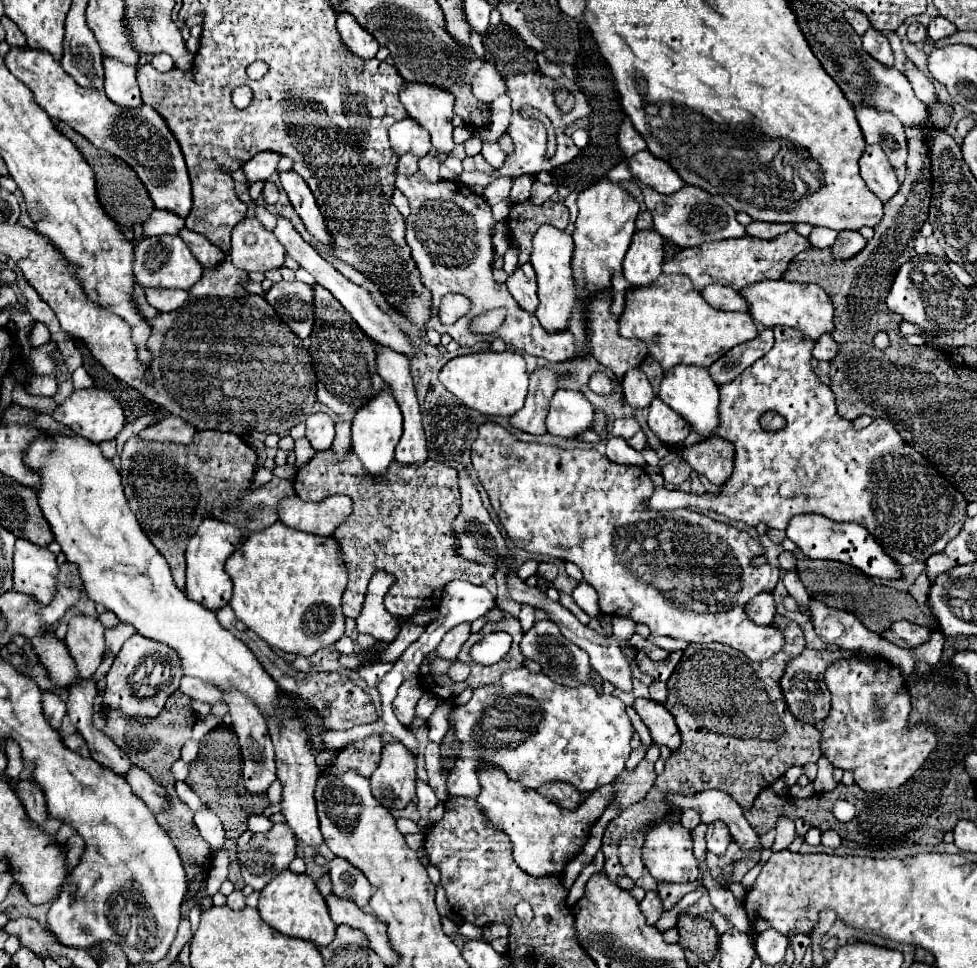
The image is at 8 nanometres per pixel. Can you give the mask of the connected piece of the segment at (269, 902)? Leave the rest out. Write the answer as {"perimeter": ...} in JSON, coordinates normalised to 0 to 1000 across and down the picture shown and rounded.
{"perimeter":[[[292,899],[281,909],[277,909],[267,919],[265,944],[277,959],[290,963],[292,967],[316,971],[324,979],[337,977],[337,973],[341,973],[341,969],[343,969],[345,955],[337,948],[333,928],[327,924],[322,911],[314,903],[300,903],[300,901]]]}

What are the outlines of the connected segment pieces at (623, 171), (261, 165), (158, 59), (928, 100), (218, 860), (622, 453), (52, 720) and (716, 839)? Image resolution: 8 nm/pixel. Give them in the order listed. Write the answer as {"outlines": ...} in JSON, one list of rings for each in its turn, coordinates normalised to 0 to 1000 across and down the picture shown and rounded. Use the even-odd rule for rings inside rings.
{"outlines":[[[[636,165],[625,178],[623,178],[623,184],[625,186],[629,186],[629,188],[636,188],[636,184],[642,184],[642,186],[648,186],[648,188],[652,188],[650,184],[648,184],[648,180],[644,178],[644,171],[642,171],[642,165]]],[[[265,157],[265,161],[259,161],[251,171],[251,186],[253,192],[257,192],[259,188],[271,188],[281,176],[284,176],[284,167],[286,167],[286,159],[281,157]]],[[[159,56],[155,62],[155,68],[163,74],[173,74],[177,70],[177,62],[173,56]]],[[[926,62],[926,72],[924,76],[928,79],[928,83],[932,85],[934,89],[934,95],[937,99],[947,105],[949,110],[953,110],[955,105],[959,105],[959,97],[957,97],[957,89],[953,87],[953,83],[932,64],[932,62]]],[[[231,877],[223,878],[212,905],[212,926],[217,927],[221,924],[227,912],[232,909],[234,903],[234,892],[234,879]]],[[[623,452],[621,455],[621,465],[619,471],[629,477],[629,479],[640,479],[640,481],[654,481],[660,483],[660,475],[656,467],[650,467],[644,463],[644,459],[638,452]]],[[[52,715],[44,717],[44,738],[46,738],[46,744],[50,746],[52,752],[56,752],[56,754],[62,752],[67,736],[69,736],[69,731],[58,717],[52,717]]],[[[740,849],[726,851],[726,855],[724,855],[724,878],[726,880],[738,884],[738,882],[742,882],[746,870],[748,870],[748,862]]]]}

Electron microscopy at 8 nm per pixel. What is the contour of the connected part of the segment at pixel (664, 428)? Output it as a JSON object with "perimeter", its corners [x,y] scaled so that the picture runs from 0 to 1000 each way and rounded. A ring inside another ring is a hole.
{"perimeter":[[[670,411],[664,419],[664,430],[662,430],[662,438],[666,442],[666,446],[679,457],[679,459],[697,459],[707,442],[703,438],[703,434],[699,434],[699,430],[693,430],[693,426],[689,426],[681,415],[677,415],[675,411]]]}

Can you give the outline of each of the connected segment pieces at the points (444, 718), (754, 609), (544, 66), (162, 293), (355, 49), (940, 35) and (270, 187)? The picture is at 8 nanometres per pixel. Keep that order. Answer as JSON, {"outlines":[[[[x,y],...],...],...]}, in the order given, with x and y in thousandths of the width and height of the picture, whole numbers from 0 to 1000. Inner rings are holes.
{"outlines":[[[[451,725],[445,736],[439,740],[437,748],[439,748],[439,764],[445,767],[445,769],[451,769],[455,756],[460,754],[460,736],[462,736],[462,729]]],[[[783,612],[783,614],[775,614],[767,624],[765,624],[765,634],[767,638],[773,643],[773,645],[779,645],[779,647],[785,647],[791,643],[791,636],[795,634],[795,624],[791,620],[791,614],[789,612]]],[[[550,56],[550,66],[552,66],[552,70],[554,70],[554,74],[558,79],[564,79],[564,81],[572,81],[574,79],[574,68],[558,62],[558,58],[554,58],[554,56]]],[[[148,298],[150,312],[163,322],[177,322],[189,314],[193,304],[189,300],[167,300],[167,298]]],[[[351,12],[349,17],[345,17],[345,31],[347,31],[351,43],[357,48],[357,52],[359,52],[363,58],[374,60],[374,62],[384,60],[384,56],[386,56],[386,52],[388,52],[386,41],[384,41],[378,33],[374,33],[374,31],[365,25],[365,21],[361,21],[361,17],[357,17],[357,14],[353,14],[353,12]]],[[[959,17],[959,19],[951,25],[949,33],[951,33],[951,37],[953,37],[955,41],[965,41],[965,39],[969,39],[969,37],[977,35],[977,33],[980,33],[980,29],[977,29],[977,25],[973,25],[971,21],[967,21],[967,19]]],[[[273,186],[271,192],[269,192],[269,207],[271,207],[273,211],[284,211],[284,205],[286,205],[284,192],[281,192],[277,186]]]]}

